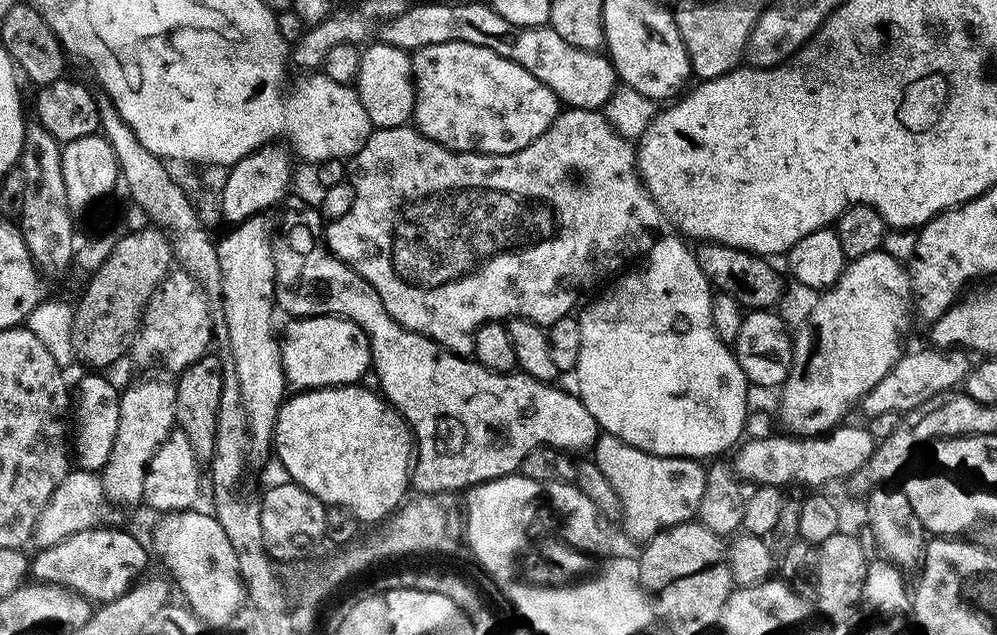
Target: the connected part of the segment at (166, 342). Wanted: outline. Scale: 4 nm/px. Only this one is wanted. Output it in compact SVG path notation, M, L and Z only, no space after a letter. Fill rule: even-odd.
M183 270L169 272L154 294L150 294L150 302L134 341L134 356L136 352L137 358L148 364L157 360L166 371L179 374L209 355L213 340L207 304L207 298L194 277Z

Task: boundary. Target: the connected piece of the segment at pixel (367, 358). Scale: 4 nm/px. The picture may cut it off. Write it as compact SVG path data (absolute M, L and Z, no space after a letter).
M340 316L295 317L280 334L285 383L294 392L314 388L351 387L371 369L372 351L366 332Z

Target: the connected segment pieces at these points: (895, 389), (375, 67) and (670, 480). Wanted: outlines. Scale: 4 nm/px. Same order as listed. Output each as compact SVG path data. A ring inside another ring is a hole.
M928 346L921 352L905 351L898 363L864 395L862 401L863 415L865 417L874 414L890 414L891 412L903 414L922 406L922 402L932 400L935 396L956 390L963 385L964 379L971 374L974 360L964 350L941 350L935 346ZM972 359L972 360L971 360Z
M383 42L369 43L360 53L360 69L354 87L373 129L403 128L413 119L416 86L412 78L412 58L405 49Z
M607 434L596 439L594 459L598 470L602 470L610 486L614 486L618 502L622 502L622 527L630 539L647 542L675 524L697 519L702 494L706 491L706 468L701 461L685 456L659 456Z

